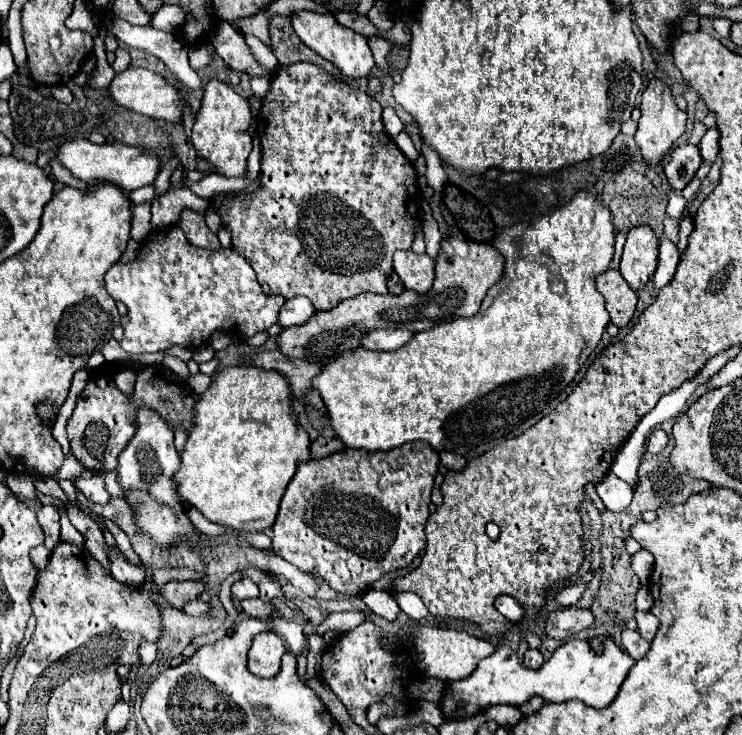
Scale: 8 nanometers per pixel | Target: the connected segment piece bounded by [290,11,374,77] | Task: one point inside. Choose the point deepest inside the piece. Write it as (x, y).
(348, 50)

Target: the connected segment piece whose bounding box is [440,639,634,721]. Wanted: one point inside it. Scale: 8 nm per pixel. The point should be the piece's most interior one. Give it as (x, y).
(574, 671)

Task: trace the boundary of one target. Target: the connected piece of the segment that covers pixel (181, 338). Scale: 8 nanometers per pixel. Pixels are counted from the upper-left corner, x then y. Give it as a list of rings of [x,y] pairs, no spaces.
[[[162,231],[162,233],[156,233],[156,235],[152,237],[152,241],[150,241],[150,237],[148,237],[148,239],[144,241],[144,245],[142,245],[138,257],[136,257],[132,263],[128,263],[128,265],[122,265],[122,263],[112,265],[112,267],[108,269],[108,273],[106,273],[104,279],[106,279],[106,289],[108,289],[108,293],[112,295],[112,299],[114,299],[114,301],[122,301],[122,303],[126,305],[126,309],[128,309],[128,323],[124,325],[124,339],[120,341],[120,345],[122,345],[124,351],[134,353],[134,355],[166,351],[166,349],[170,349],[172,345],[180,345],[180,347],[184,347],[184,349],[196,351],[196,349],[200,349],[202,345],[208,343],[208,339],[210,339],[210,335],[212,335],[214,331],[224,331],[224,333],[234,333],[234,331],[238,331],[238,335],[254,337],[256,333],[262,333],[262,331],[266,331],[268,327],[272,327],[274,323],[278,322],[278,311],[280,311],[280,307],[284,305],[284,297],[280,297],[280,295],[266,295],[266,293],[262,291],[262,285],[256,281],[256,273],[252,271],[252,267],[248,265],[248,261],[246,261],[244,257],[240,257],[236,251],[208,251],[208,249],[192,247],[192,245],[186,241],[186,237],[184,237],[182,231]]]

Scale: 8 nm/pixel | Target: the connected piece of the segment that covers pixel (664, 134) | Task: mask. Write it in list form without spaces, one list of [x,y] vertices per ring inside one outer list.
[[[652,79],[648,83],[648,87],[644,89],[640,109],[642,109],[642,117],[638,121],[638,129],[636,129],[634,139],[636,139],[636,145],[640,147],[640,153],[642,153],[644,161],[650,163],[650,165],[656,165],[656,163],[662,161],[662,157],[666,153],[670,153],[674,141],[686,133],[688,115],[676,107],[676,103],[672,101],[668,85],[658,81],[658,79]]]

